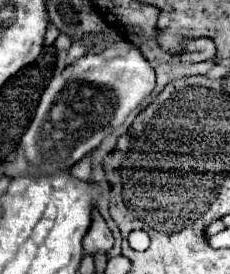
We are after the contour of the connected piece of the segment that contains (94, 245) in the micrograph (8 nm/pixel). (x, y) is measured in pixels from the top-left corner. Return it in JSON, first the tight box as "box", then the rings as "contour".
{"box":[83,209,113,255],"contour":[[[93,209],[91,213],[93,213],[93,221],[87,235],[83,237],[83,249],[87,255],[93,255],[97,251],[107,253],[113,247],[113,233],[109,231],[105,219],[99,215],[97,209]]]}

